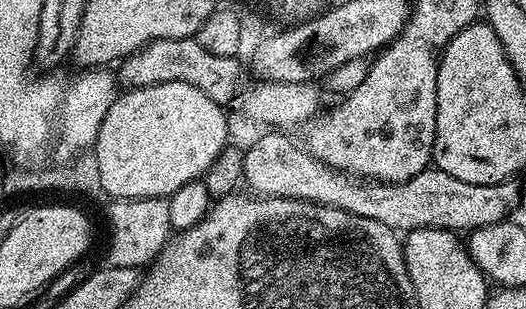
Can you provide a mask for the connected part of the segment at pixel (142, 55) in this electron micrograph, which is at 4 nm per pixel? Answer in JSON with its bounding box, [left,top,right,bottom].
[116,37,242,105]

